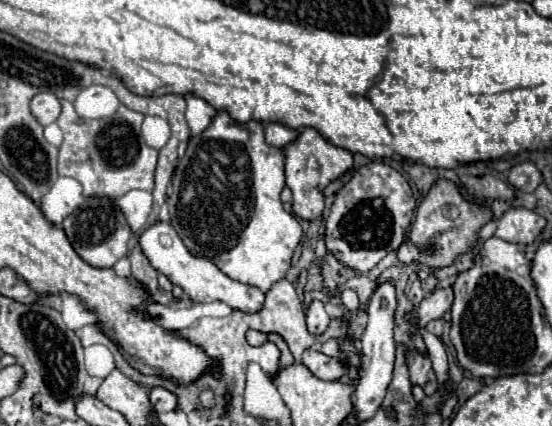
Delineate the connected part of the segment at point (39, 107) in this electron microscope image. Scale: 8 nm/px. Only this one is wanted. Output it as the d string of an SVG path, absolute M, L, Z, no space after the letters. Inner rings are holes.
M42 92L42 94L36 94L32 98L32 114L40 120L42 126L48 126L52 122L56 122L56 118L60 116L62 112L62 106L60 106L60 100L52 94L52 92Z

